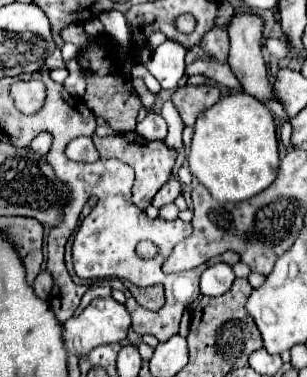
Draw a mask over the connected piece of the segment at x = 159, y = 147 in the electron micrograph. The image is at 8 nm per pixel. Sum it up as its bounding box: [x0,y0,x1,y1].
[92,131,176,211]

